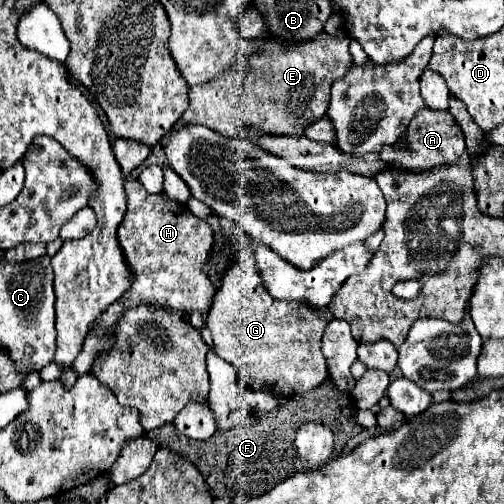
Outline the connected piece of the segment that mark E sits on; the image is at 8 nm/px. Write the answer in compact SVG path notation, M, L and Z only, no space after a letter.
M321 34L317 40L299 46L283 46L277 40L265 42L265 54L251 58L253 72L243 78L243 88L235 88L235 74L223 72L207 84L189 90L189 108L183 114L187 124L203 124L211 130L237 138L241 124L251 122L275 136L303 136L303 130L321 120L329 104L331 84L345 76L351 66L349 38Z

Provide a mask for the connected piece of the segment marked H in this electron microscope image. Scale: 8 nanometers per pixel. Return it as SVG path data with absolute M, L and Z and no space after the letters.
M139 180L125 182L127 194L127 212L123 222L117 228L117 240L125 254L125 262L129 264L133 278L131 288L115 300L105 312L95 320L91 332L83 340L83 348L73 362L73 370L77 376L89 372L89 364L97 358L97 352L103 352L109 344L109 328L117 322L117 318L127 310L141 302L169 306L171 310L181 310L191 314L193 310L203 312L209 300L215 294L215 288L209 276L203 272L205 260L213 246L213 232L205 220L199 220L189 212L187 206L169 200L163 194L145 194L147 190Z

